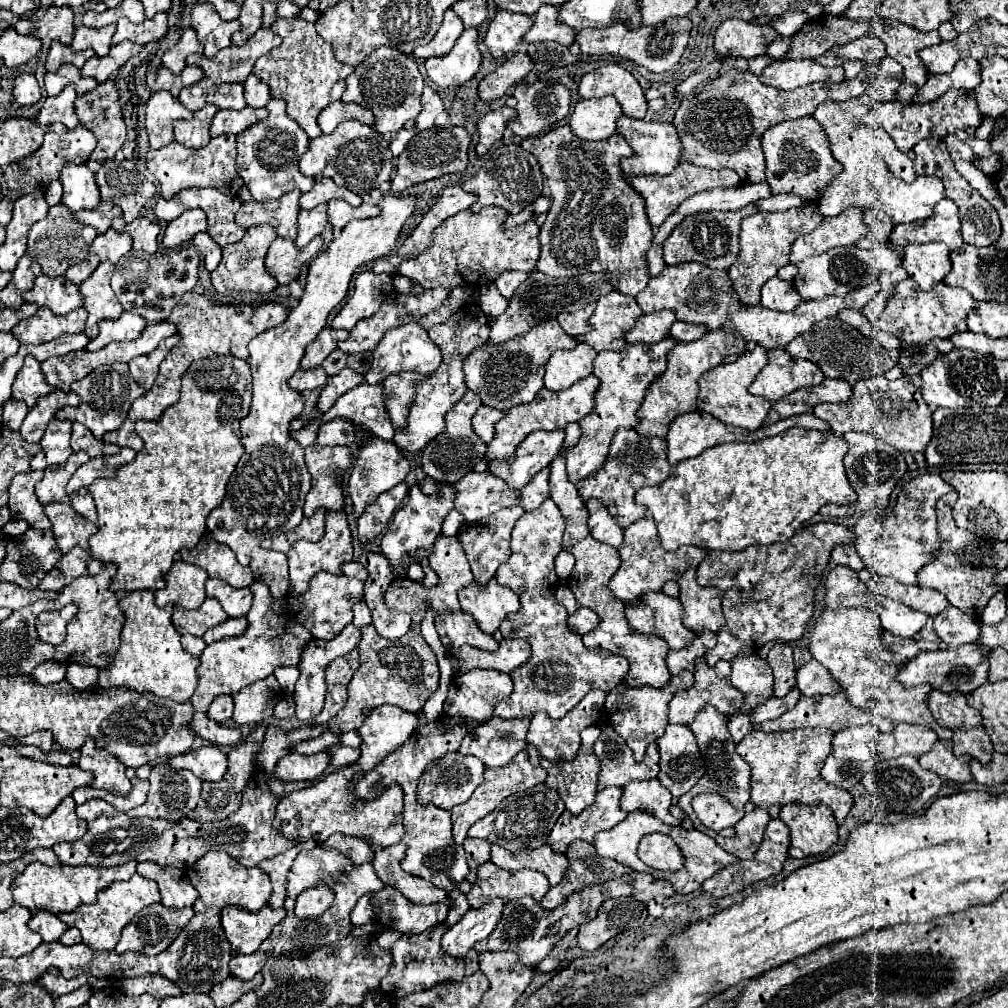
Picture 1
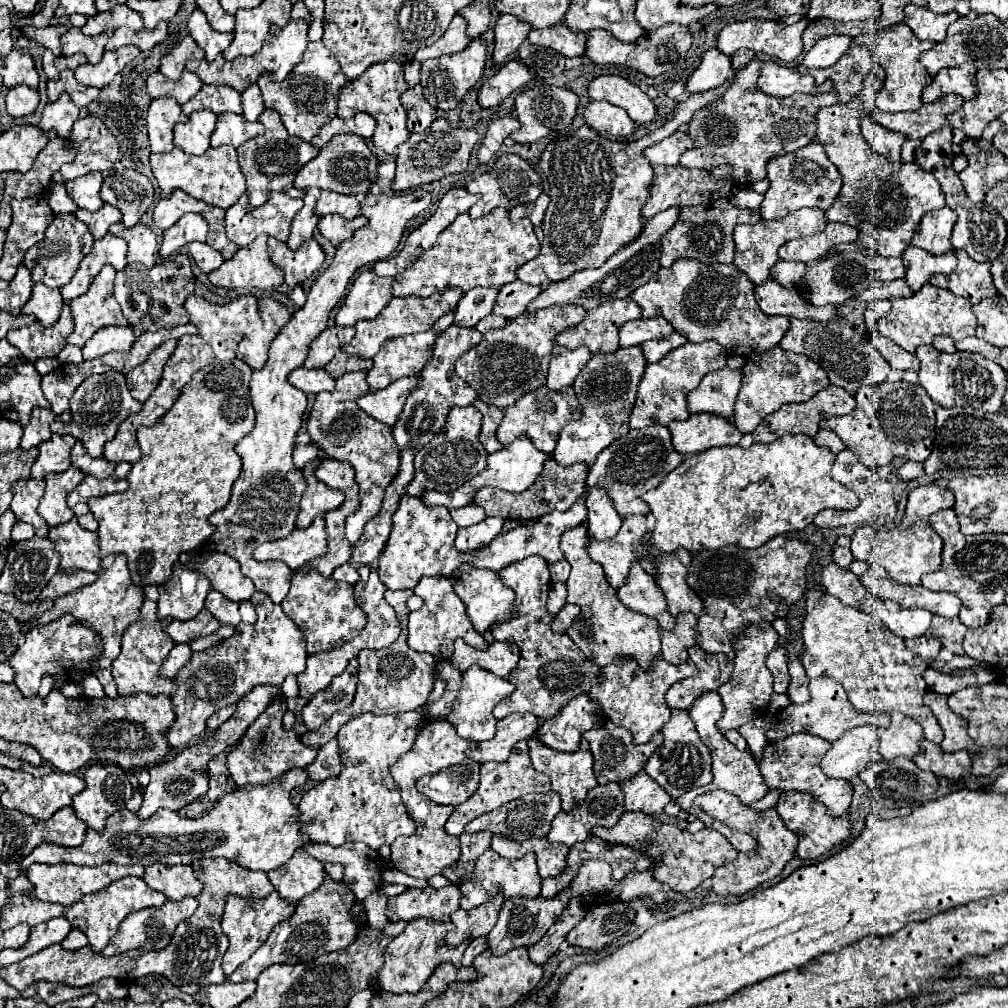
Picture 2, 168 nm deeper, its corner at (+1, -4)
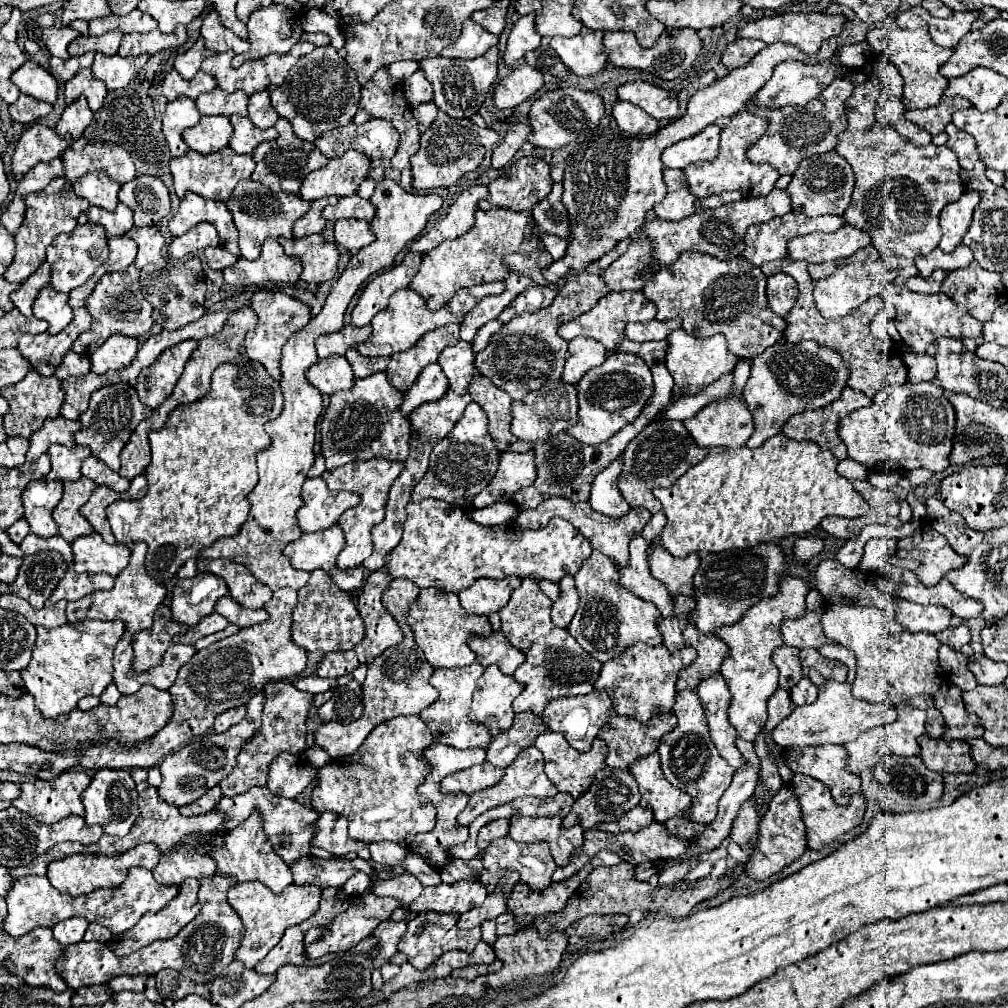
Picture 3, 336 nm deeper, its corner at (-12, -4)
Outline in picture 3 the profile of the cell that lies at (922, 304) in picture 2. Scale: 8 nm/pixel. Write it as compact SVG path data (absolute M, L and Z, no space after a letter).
M889 283L881 291L881 297L889 299L889 303L895 305L897 331L899 331L901 339L905 341L905 345L909 345L917 355L925 355L927 347L939 337L955 337L955 339L959 339L959 337L979 339L981 337L983 323L979 319L973 319L973 315L969 315L969 311L965 311L965 307L961 307L959 303L953 303L953 299L949 299L949 295L945 297L945 293L923 295L923 293L913 293L895 283Z

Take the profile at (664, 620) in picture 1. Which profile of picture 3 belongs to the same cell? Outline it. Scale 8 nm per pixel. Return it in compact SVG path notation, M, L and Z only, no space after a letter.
M635 535L631 539L629 553L631 553L629 565L627 567L619 567L621 585L627 587L629 591L633 591L643 601L655 603L663 617L673 615L673 599L665 591L665 585L651 575L649 559L647 559L649 545L647 545L647 541L641 535Z

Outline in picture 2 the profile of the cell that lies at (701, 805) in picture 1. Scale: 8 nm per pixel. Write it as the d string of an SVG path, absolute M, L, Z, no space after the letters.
M724 791L704 793L696 799L696 805L702 807L710 817L722 821L731 829L745 830L756 839L756 849L752 849L750 853L740 853L734 861L730 861L730 863L722 865L720 869L716 869L716 873L710 879L710 885L718 895L728 895L728 893L742 895L746 891L756 889L764 881L770 881L776 875L780 875L784 865L796 855L798 839L790 829L786 829L786 825L782 823L776 807L766 809L766 811L754 811L754 809L738 803L734 799L734 795L728 795Z

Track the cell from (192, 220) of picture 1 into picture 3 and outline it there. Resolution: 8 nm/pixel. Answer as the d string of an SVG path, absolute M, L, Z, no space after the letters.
M199 223L181 237L175 237L169 245L169 257L185 257L189 253L203 251L207 245L219 245L217 229L211 223Z

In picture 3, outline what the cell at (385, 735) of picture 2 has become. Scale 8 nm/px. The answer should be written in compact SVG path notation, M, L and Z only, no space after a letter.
M419 715L395 717L379 723L363 745L345 759L329 761L319 771L317 785L311 793L311 805L317 813L335 811L349 821L351 839L375 843L395 841L409 845L417 833L435 827L435 807L429 799L417 795L417 785L425 781L429 767L421 759L433 735Z

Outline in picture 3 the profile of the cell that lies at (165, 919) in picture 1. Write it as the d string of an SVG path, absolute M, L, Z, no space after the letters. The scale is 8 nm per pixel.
M185 879L179 887L179 895L173 899L173 903L169 903L169 907L161 909L159 913L153 913L153 915L143 915L137 923L137 927L131 927L129 931L121 933L121 935L115 935L107 947L115 953L115 955L129 955L141 947L147 947L151 945L153 941L159 941L159 939L173 939L187 923L191 923L197 913L201 911L201 903L197 899L197 891L199 891L199 881L197 879Z

